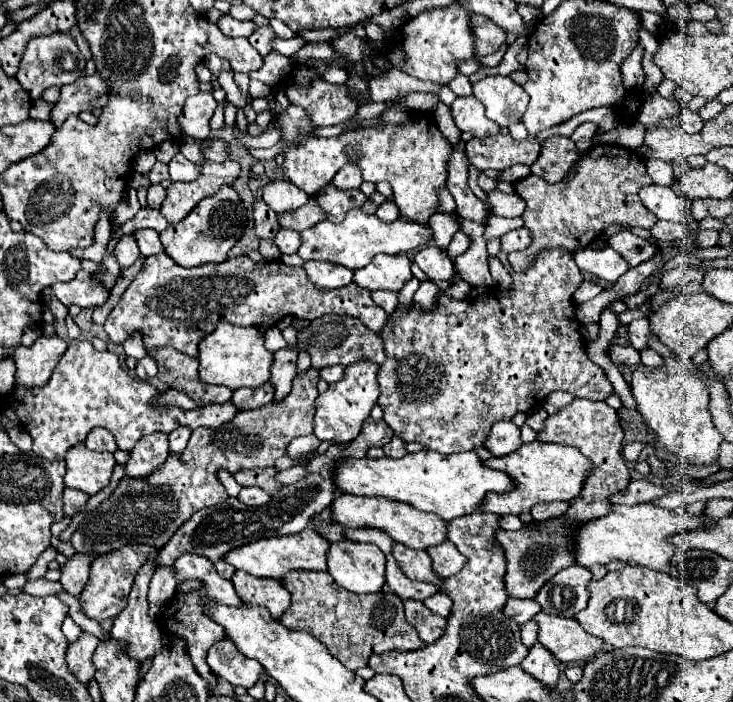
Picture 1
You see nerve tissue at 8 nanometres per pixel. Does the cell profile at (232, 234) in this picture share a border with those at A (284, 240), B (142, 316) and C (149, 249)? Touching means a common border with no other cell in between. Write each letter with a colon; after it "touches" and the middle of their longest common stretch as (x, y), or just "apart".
A: apart
B: touches (194, 265)
C: touches (161, 243)

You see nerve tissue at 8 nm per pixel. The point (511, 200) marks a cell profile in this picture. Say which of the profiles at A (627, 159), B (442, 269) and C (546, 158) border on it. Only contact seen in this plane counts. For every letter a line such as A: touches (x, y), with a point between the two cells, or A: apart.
A: touches (523, 201)
B: apart
C: apart

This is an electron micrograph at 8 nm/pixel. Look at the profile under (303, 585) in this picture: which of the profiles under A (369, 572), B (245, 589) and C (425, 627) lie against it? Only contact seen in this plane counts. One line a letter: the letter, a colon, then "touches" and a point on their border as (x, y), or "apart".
A: touches (347, 590)
B: touches (290, 599)
C: touches (411, 625)

